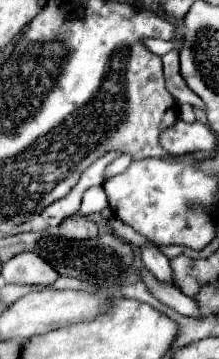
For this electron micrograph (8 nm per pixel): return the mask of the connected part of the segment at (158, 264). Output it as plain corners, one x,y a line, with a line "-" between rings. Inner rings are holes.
143,245
143,247
139,247
139,251
141,251
143,265
145,265
145,267
147,267
159,281
173,283
173,279
171,279
169,259
159,251
157,245

